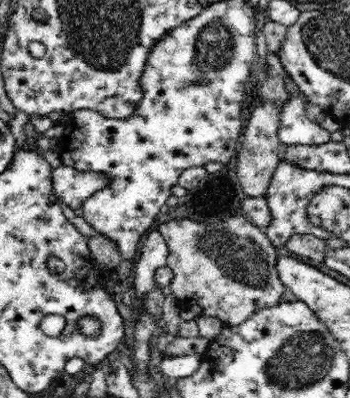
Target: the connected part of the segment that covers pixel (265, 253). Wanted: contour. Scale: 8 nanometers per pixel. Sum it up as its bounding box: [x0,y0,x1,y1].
[157,213,285,327]

